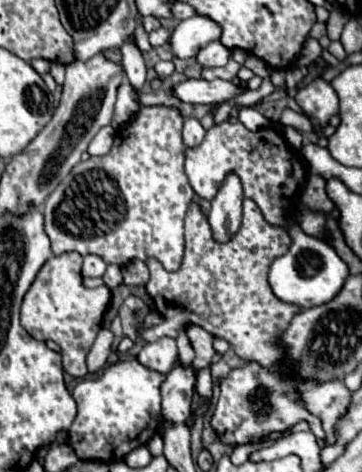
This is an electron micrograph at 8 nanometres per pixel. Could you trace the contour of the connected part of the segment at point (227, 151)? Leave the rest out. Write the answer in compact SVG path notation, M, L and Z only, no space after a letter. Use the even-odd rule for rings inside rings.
M225 121L221 125L213 125L199 147L187 149L185 173L193 191L207 201L213 201L225 177L235 173L243 183L245 197L253 199L259 205L267 223L281 229L291 227L289 211L293 211L293 205L297 205L297 195L301 195L307 183L307 167L301 155L287 145L285 137L279 131L271 127L249 131L239 121Z

